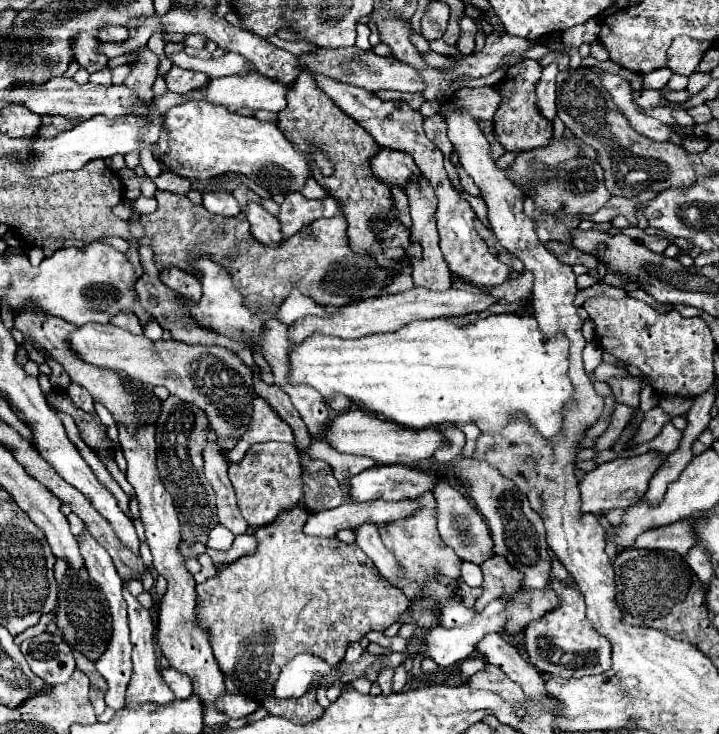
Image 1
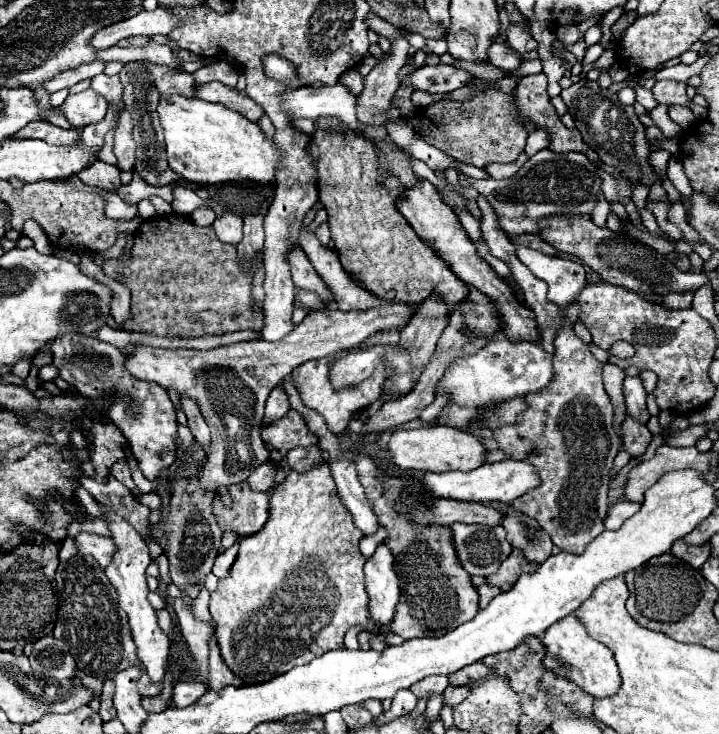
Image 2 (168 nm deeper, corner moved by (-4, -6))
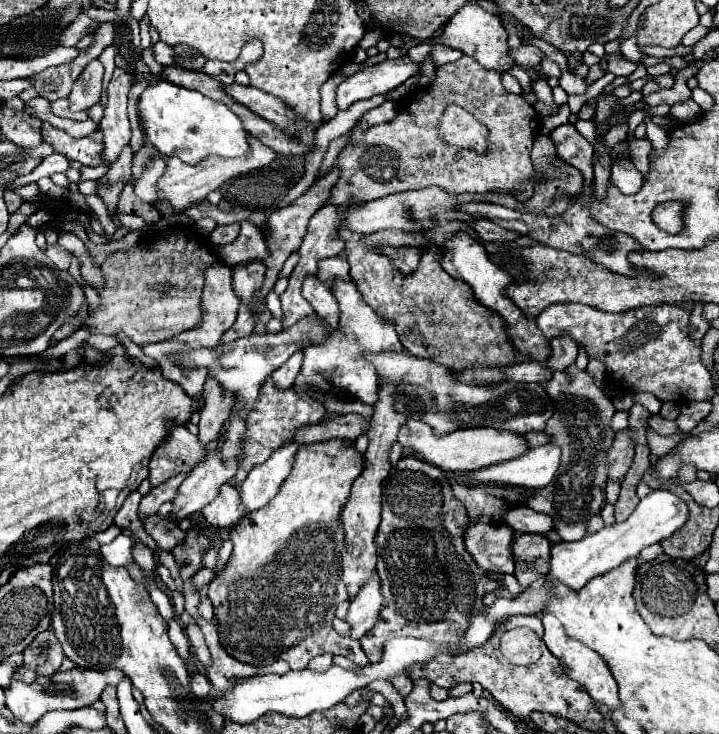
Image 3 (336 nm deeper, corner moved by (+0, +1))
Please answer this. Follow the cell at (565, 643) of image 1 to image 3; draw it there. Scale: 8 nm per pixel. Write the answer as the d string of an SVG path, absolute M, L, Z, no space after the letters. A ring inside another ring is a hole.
M544 613L544 615L542 615L542 625L544 625L544 643L546 643L546 647L550 649L550 653L552 653L554 657L558 657L558 661L564 665L564 671L568 673L568 677L572 677L574 681L578 681L580 685L584 685L584 689L588 689L588 695L590 695L594 701L604 703L604 705L608 705L610 709L618 709L618 707L620 707L618 685L616 685L616 681L614 681L614 677L612 677L608 665L598 657L598 653L592 651L592 649L588 649L588 647L582 645L580 641L570 639L570 637L564 633L560 621L558 621L554 615Z

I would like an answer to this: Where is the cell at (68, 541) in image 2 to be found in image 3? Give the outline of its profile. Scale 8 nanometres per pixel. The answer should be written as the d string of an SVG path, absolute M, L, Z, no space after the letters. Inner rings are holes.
M112 524L108 529L94 533L94 535L91 536L103 545L112 542L120 533L121 529L115 524Z

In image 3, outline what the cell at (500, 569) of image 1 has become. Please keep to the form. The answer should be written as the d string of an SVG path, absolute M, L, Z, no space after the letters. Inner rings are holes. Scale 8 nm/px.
M522 533L512 543L512 553L516 561L516 579L522 587L536 581L534 567L540 565L540 575L548 573L548 557L550 557L550 541L544 535Z

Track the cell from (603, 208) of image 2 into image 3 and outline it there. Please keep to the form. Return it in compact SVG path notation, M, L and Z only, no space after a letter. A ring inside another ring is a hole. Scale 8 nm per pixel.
M627 122L616 123L613 125L603 138L605 148L611 150L617 142L626 139L629 126Z

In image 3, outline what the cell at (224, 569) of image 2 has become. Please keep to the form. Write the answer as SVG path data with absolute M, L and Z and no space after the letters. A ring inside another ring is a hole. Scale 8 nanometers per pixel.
M204 569L204 571L198 571L192 575L192 585L196 585L196 591L202 589L202 585L208 585L214 577L214 571L212 569Z

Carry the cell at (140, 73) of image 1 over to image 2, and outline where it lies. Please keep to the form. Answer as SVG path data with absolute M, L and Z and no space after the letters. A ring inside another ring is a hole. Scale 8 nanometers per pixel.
M122 108L118 124L114 128L114 154L118 158L118 168L120 170L132 170L134 166L134 152L136 152L136 142L132 138L132 116L126 108Z

